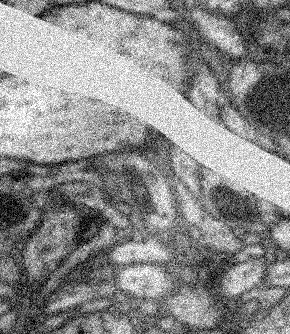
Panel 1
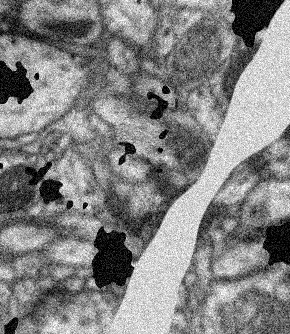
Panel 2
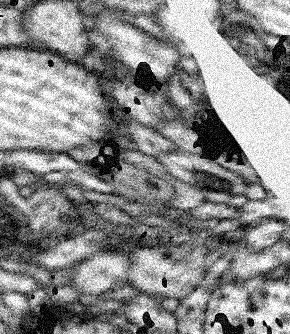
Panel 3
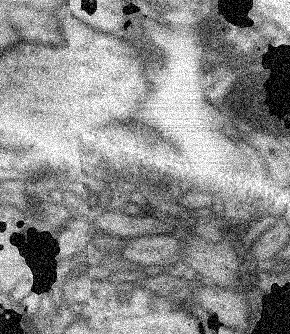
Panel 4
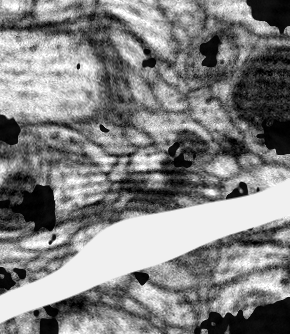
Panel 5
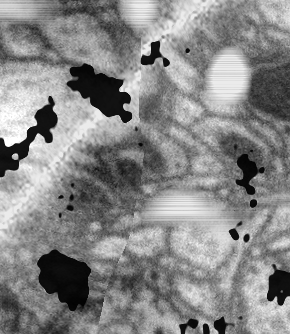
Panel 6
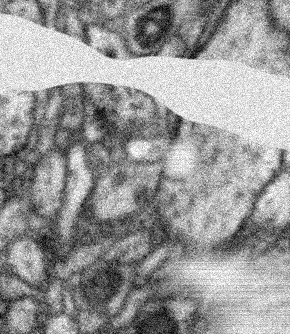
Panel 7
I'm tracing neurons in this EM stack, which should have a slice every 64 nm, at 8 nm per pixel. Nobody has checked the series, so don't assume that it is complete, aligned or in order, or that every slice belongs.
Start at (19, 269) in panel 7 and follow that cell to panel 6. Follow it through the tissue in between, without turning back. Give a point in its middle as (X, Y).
(283, 219)

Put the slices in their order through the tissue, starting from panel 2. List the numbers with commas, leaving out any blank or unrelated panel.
2, 5, 3, 6, 4, 1, 7

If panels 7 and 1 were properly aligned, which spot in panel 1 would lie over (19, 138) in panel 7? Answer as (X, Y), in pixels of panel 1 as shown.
(114, 316)

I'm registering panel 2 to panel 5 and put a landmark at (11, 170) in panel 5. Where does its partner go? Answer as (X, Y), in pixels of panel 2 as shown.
(9, 167)

